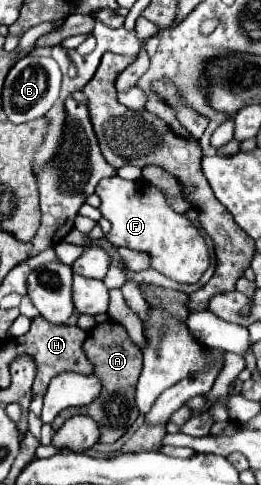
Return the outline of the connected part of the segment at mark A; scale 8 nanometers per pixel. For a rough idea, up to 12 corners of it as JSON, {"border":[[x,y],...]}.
{"border":[[102,323],[84,351],[102,381],[86,407],[62,411],[52,427],[88,415],[100,443],[114,443],[138,417],[142,353],[122,327]]}

